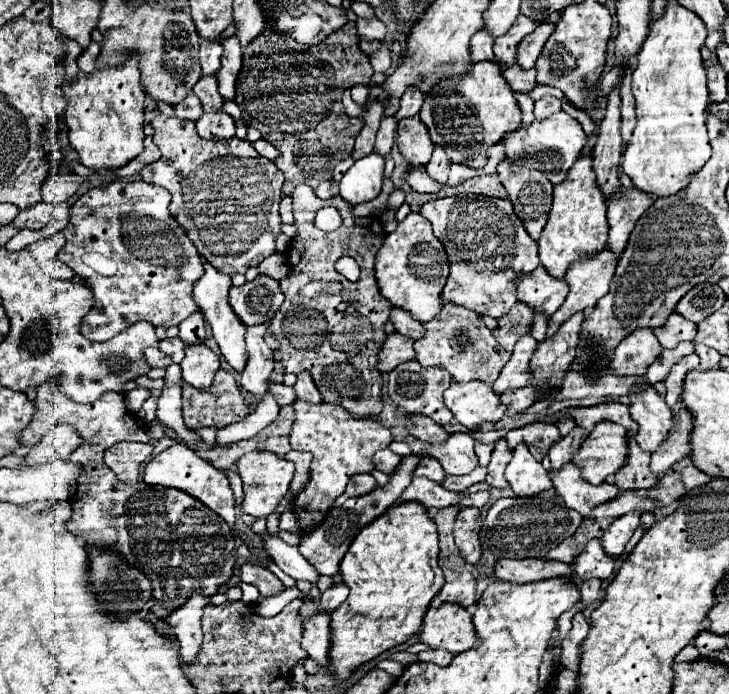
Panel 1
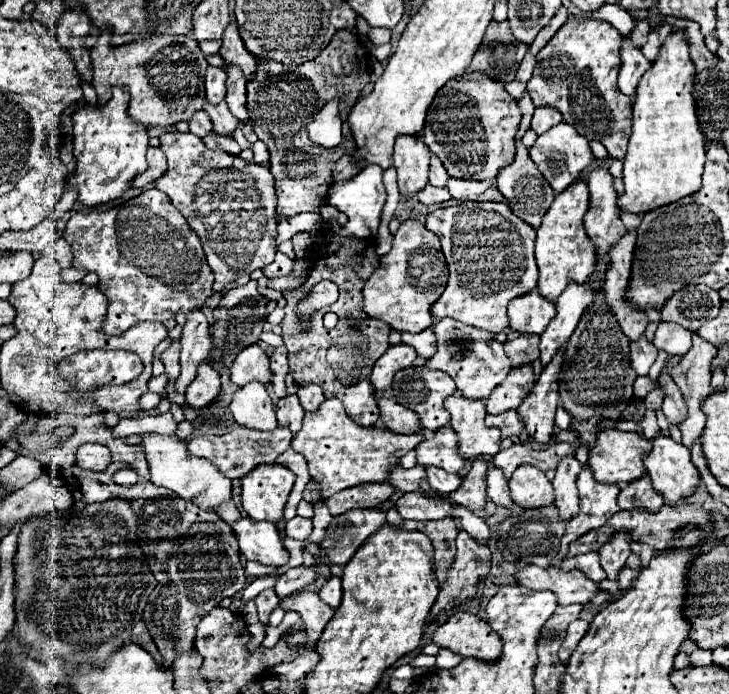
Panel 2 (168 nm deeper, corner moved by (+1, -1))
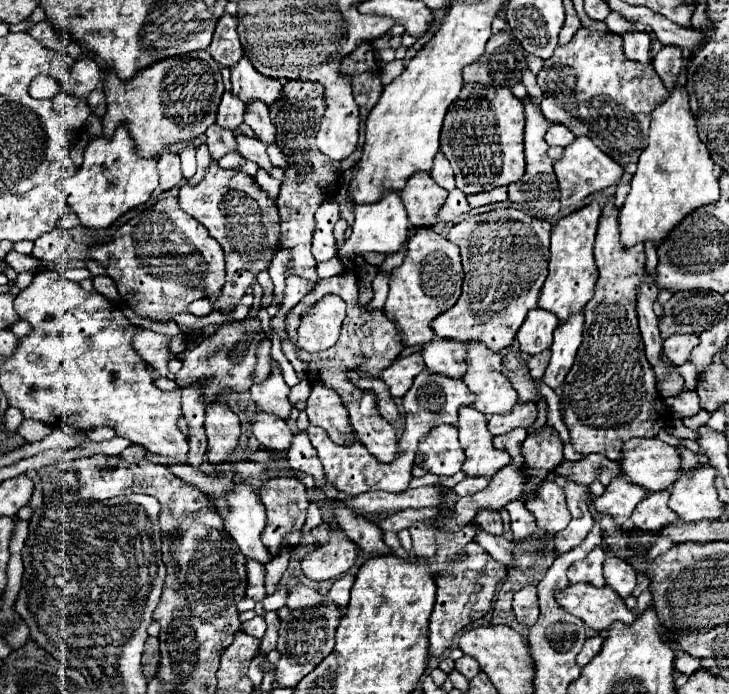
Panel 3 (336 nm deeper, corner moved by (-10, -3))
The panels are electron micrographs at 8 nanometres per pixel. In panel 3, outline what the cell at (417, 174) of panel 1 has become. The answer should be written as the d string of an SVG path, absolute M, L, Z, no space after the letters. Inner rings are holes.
M456 188L448 194L448 204L444 204L444 208L440 210L440 220L442 222L456 222L468 212L470 212L470 204L466 200L466 194Z

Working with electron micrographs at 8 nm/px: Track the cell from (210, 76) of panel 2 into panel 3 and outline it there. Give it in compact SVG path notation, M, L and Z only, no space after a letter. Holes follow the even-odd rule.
M226 92L218 106L216 124L226 130L236 130L238 126L242 126L242 122L244 122L244 104L240 104L240 100L236 100L236 96Z

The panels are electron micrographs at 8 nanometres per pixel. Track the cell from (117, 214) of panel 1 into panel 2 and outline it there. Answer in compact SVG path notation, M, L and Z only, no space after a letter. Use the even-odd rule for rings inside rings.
M147 188L139 196L121 206L105 212L99 208L81 208L71 214L63 238L73 250L73 268L95 272L99 276L97 288L107 296L109 306L103 320L103 332L117 336L143 320L165 322L177 314L203 308L205 300L213 294L213 272L207 264L205 252L197 234L187 226L181 212L169 202L169 196L157 188Z

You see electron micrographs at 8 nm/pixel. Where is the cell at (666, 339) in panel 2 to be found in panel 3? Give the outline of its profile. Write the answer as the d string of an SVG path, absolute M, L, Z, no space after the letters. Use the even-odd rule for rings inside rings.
M676 334L676 336L670 336L668 340L664 340L664 356L680 366L684 364L688 358L690 358L690 352L692 348L698 344L698 336L694 334Z

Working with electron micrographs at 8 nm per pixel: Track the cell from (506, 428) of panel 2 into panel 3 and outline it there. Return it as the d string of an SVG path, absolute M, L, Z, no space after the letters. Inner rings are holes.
M516 430L516 432L508 432L508 436L496 436L494 438L494 446L496 448L502 448L510 454L512 458L512 464L522 464L522 442L526 438L526 430Z

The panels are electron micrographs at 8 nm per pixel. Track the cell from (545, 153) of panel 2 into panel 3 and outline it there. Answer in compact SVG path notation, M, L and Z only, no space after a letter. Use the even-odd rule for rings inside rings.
M580 136L564 150L562 160L554 162L554 172L558 178L560 202L564 208L568 208L568 206L576 206L590 194L596 194L608 186L616 186L624 174L624 168L620 164L616 164L610 156L600 152L600 148L596 148L592 140Z

